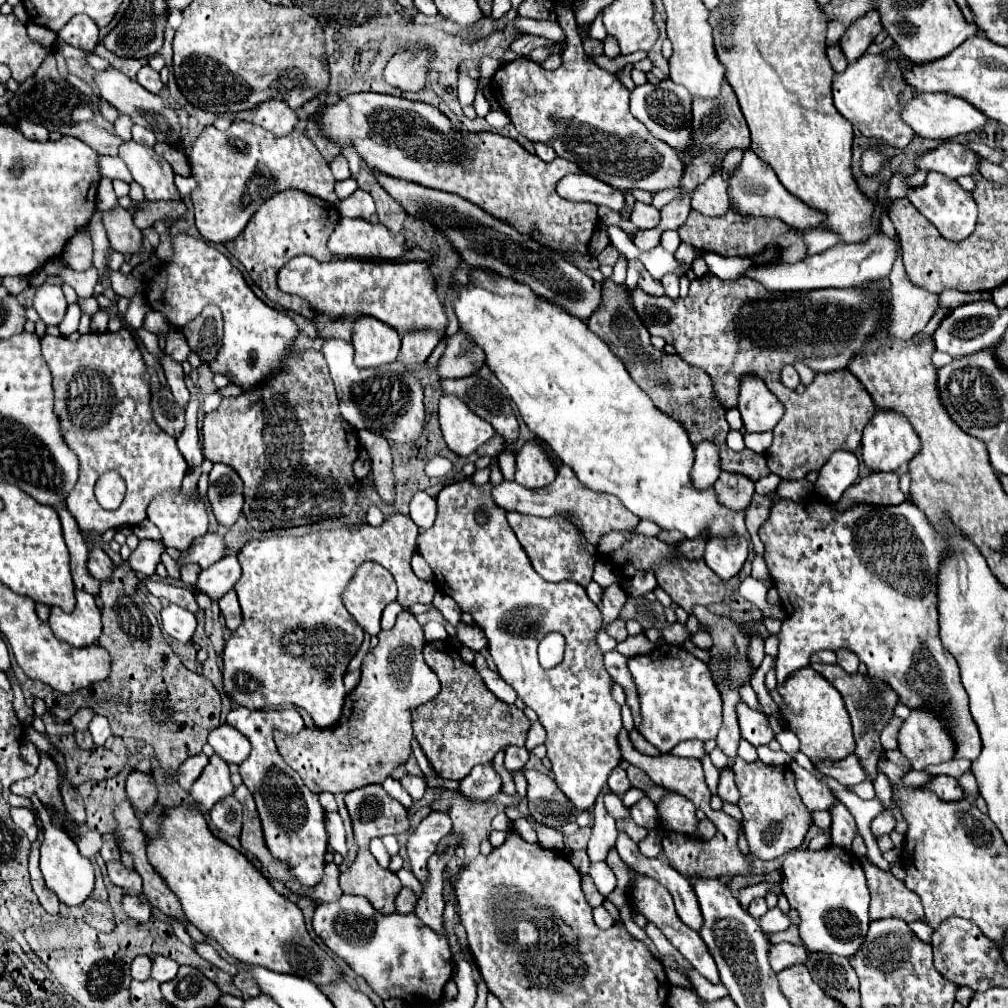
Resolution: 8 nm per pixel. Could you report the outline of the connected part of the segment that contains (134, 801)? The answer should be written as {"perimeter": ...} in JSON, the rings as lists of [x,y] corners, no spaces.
{"perimeter":[[[132,770],[126,780],[126,800],[136,812],[148,812],[156,804],[156,786],[150,774]]]}

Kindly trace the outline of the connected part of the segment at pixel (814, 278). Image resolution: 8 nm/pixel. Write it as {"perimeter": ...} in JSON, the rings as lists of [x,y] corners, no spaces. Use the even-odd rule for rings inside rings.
{"perimeter":[[[872,236],[860,244],[832,246],[820,254],[808,256],[800,262],[780,262],[770,266],[754,266],[746,276],[752,276],[770,292],[798,292],[798,290],[820,290],[820,288],[852,288],[862,282],[884,280],[890,274],[896,256],[896,244],[886,236]]]}

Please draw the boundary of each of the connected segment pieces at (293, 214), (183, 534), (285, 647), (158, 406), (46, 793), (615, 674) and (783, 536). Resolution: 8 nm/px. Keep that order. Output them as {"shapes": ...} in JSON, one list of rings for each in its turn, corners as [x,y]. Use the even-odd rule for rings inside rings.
{"shapes":[[[[284,190],[276,196],[268,198],[260,210],[252,216],[248,222],[244,236],[240,236],[234,242],[228,242],[228,252],[242,262],[250,278],[256,282],[256,286],[268,296],[270,302],[278,304],[278,286],[276,286],[276,274],[278,270],[294,256],[308,254],[320,262],[332,260],[332,254],[328,252],[326,240],[332,234],[340,214],[334,208],[334,204],[324,202],[320,198],[312,198],[310,194],[304,194],[300,190]]],[[[166,492],[166,494],[158,496],[158,498],[154,498],[150,502],[150,506],[148,506],[148,520],[160,528],[164,546],[174,546],[178,550],[190,548],[192,540],[198,538],[198,536],[204,536],[206,528],[208,528],[206,508],[198,500],[198,494],[194,498],[186,498],[182,492],[178,492],[178,494]]],[[[396,512],[390,514],[380,526],[344,524],[336,530],[320,530],[304,536],[272,536],[264,540],[248,540],[238,552],[242,576],[234,586],[242,606],[242,624],[228,638],[222,652],[224,692],[230,696],[230,700],[248,710],[284,706],[320,708],[320,728],[336,726],[346,696],[342,676],[346,674],[348,662],[364,640],[364,630],[346,612],[340,594],[356,568],[362,562],[372,560],[382,564],[394,576],[398,588],[396,601],[404,608],[418,602],[430,604],[436,588],[432,588],[432,582],[420,580],[410,568],[410,558],[416,550],[416,536],[418,526],[410,520],[410,516]]],[[[160,388],[152,394],[150,406],[154,412],[154,422],[170,436],[180,436],[184,428],[184,408],[178,406],[172,398],[170,388]]],[[[40,752],[40,766],[38,772],[28,778],[28,780],[20,780],[16,784],[12,784],[12,792],[18,796],[30,796],[30,794],[38,794],[38,798],[42,800],[42,804],[54,806],[60,812],[64,812],[64,804],[60,798],[60,774],[58,774],[58,766],[52,760],[52,756],[48,756],[46,752]]],[[[612,650],[612,652],[604,654],[604,666],[606,666],[608,674],[612,676],[612,680],[624,688],[626,704],[632,710],[635,728],[637,728],[641,722],[640,706],[638,706],[638,692],[634,686],[634,678],[628,670],[628,658],[618,654],[616,650]]],[[[808,496],[796,506],[800,510],[792,510],[792,500],[782,498],[772,506],[768,520],[758,530],[766,546],[766,564],[782,598],[784,612],[788,614],[778,634],[778,686],[782,686],[790,674],[810,666],[810,656],[814,652],[836,652],[846,648],[868,666],[870,676],[890,684],[908,708],[932,708],[944,716],[946,726],[952,728],[956,758],[976,760],[982,748],[980,734],[968,712],[968,696],[958,676],[958,664],[938,638],[936,572],[942,562],[940,558],[946,556],[946,546],[924,512],[910,500],[898,506],[858,504],[844,512],[836,512],[822,498]]]]}

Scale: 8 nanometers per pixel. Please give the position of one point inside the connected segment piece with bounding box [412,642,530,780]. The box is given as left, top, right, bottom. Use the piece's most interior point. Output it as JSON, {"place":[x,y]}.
{"place":[465,725]}

